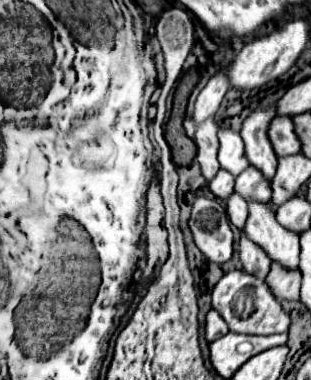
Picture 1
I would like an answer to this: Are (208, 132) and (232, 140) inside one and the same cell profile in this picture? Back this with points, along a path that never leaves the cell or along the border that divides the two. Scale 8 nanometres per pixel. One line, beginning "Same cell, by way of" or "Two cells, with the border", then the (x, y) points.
Two cells, with the border (219, 128), (219, 151), (217, 158), (220, 162), (221, 168)

